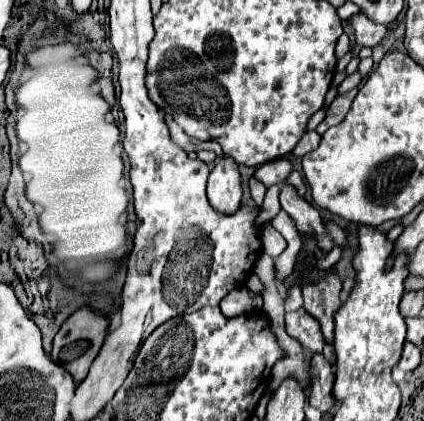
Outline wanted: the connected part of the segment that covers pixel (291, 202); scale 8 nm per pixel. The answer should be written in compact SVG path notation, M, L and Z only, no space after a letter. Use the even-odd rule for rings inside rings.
M283 183L281 193L279 193L279 201L281 201L281 209L291 215L291 219L297 223L297 229L301 233L317 235L321 249L331 251L333 241L331 241L331 237L327 235L327 231L323 227L319 211L311 203L307 203L303 197L299 197L295 187L291 187L289 183Z

